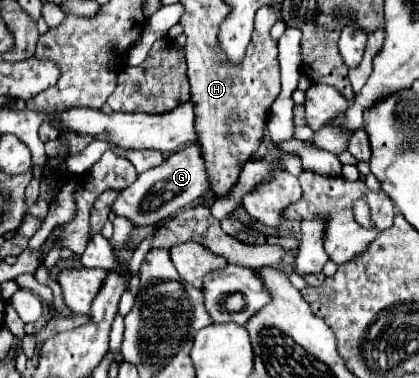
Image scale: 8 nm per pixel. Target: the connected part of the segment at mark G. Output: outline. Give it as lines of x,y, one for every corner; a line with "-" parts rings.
192,143
190,147
172,153
162,165
148,169
138,175
138,179
118,193
116,201
112,203
112,211
118,217
126,217
128,221
134,221
134,225
152,225
162,219
174,217
184,207
194,205
204,193
208,191
208,175
204,169
204,157
198,143

